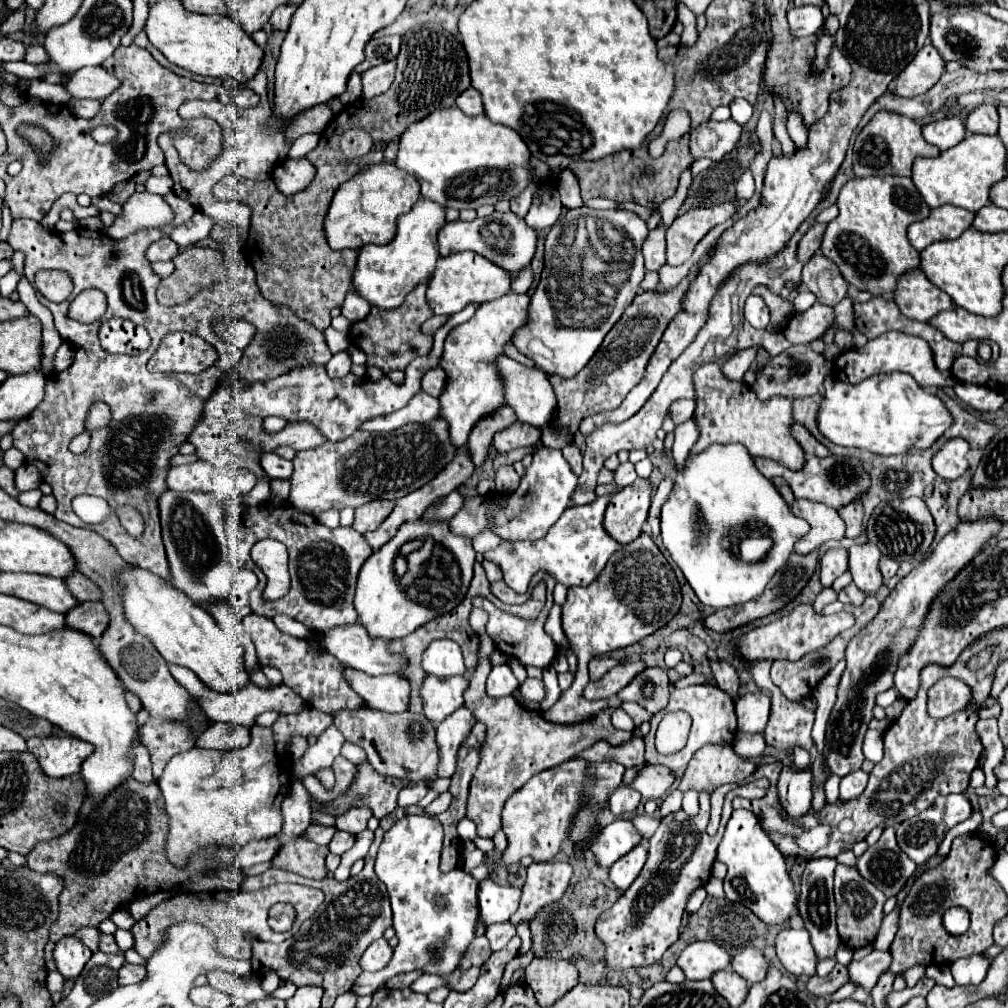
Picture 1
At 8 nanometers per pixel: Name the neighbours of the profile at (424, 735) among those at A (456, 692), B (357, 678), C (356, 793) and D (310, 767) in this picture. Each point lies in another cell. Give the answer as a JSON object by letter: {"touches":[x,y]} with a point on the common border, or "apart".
{"A":{"touches":[428,719]},"B":{"touches":[383,710]},"C":{"touches":[386,775]},"D":{"touches":[339,731]}}

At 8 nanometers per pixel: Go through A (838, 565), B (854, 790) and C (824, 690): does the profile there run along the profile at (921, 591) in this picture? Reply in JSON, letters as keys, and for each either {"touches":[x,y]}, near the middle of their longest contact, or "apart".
{"A":"apart","B":{"touches":[851,772]},"C":{"touches":[831,708]}}

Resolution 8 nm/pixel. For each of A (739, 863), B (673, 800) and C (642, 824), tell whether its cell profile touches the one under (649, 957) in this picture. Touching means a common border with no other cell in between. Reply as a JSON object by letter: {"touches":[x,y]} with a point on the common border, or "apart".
{"A":{"touches":[727,821]},"B":{"touches":[671,812]},"C":{"touches":[655,832]}}

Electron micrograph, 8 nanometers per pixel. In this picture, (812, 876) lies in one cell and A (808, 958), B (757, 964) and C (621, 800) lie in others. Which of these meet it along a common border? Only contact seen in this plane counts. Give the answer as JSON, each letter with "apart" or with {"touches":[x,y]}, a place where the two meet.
{"A":{"touches":[811,944]},"B":"apart","C":"apart"}

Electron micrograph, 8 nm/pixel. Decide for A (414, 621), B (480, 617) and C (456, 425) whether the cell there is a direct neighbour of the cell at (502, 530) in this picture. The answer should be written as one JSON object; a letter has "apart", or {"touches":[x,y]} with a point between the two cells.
{"A":{"touches":[455,534]},"B":"apart","C":"apart"}

